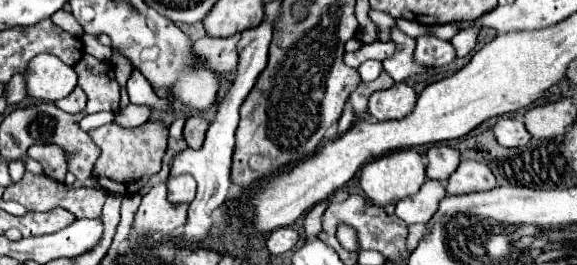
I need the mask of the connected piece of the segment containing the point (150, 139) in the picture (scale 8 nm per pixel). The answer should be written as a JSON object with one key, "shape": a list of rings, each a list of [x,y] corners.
{"shape":[[[148,121],[134,129],[126,129],[116,123],[106,123],[98,129],[92,129],[90,137],[102,149],[102,155],[94,165],[92,177],[106,191],[110,191],[110,183],[120,183],[120,185],[128,185],[132,181],[146,183],[152,175],[160,171],[162,157],[168,147],[168,127],[162,121]]]}

